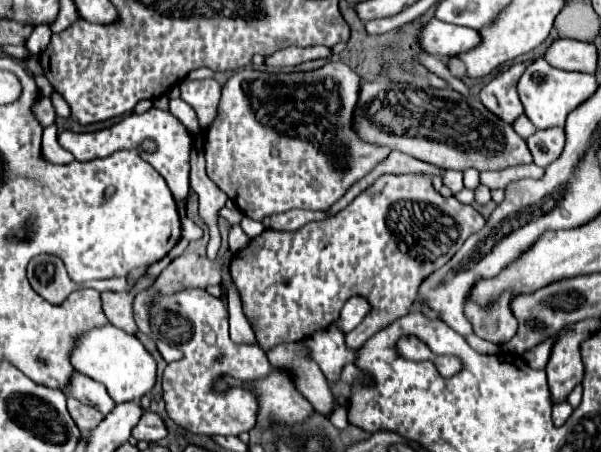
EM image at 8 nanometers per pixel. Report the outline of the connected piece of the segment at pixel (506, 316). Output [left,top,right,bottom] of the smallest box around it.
[465,294,517,344]

